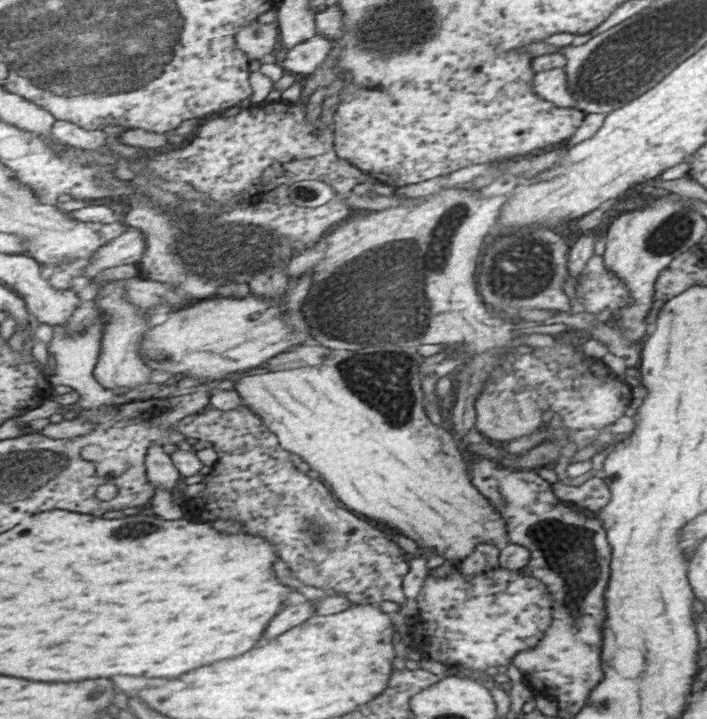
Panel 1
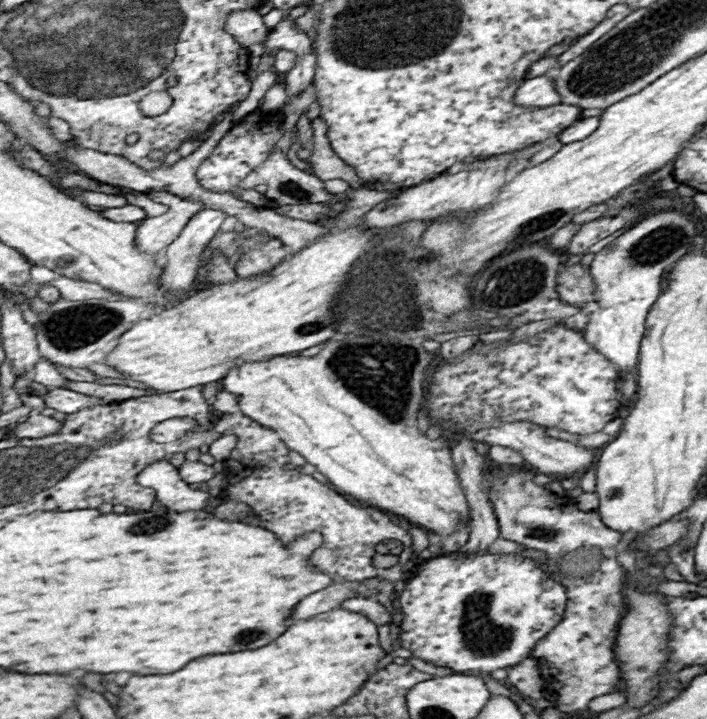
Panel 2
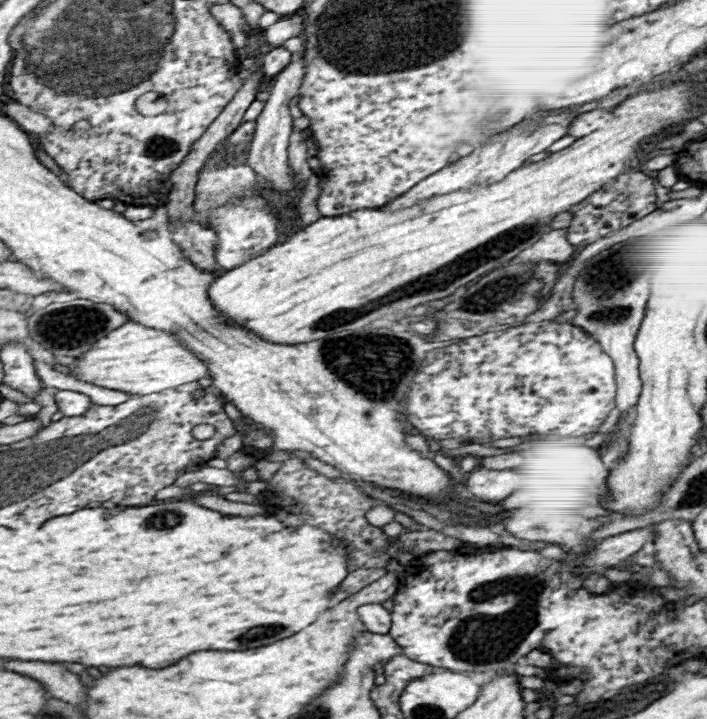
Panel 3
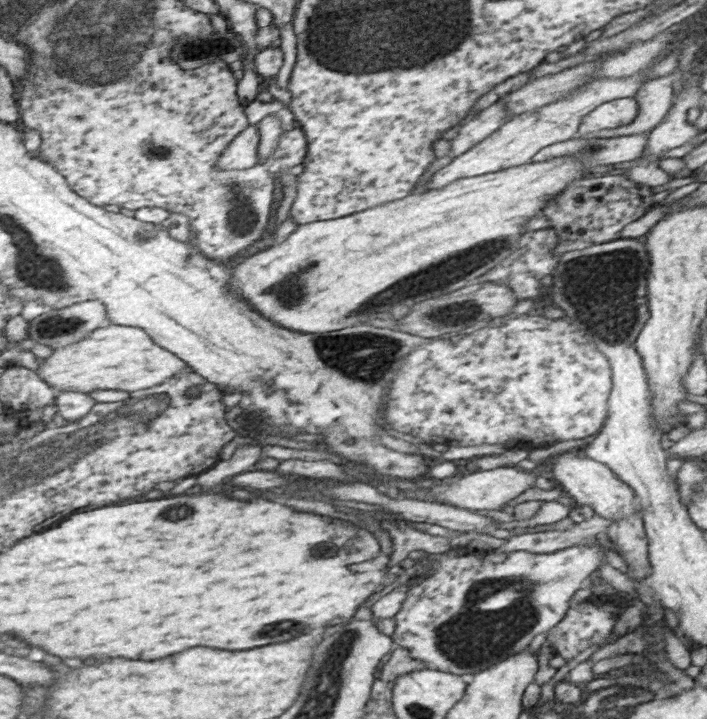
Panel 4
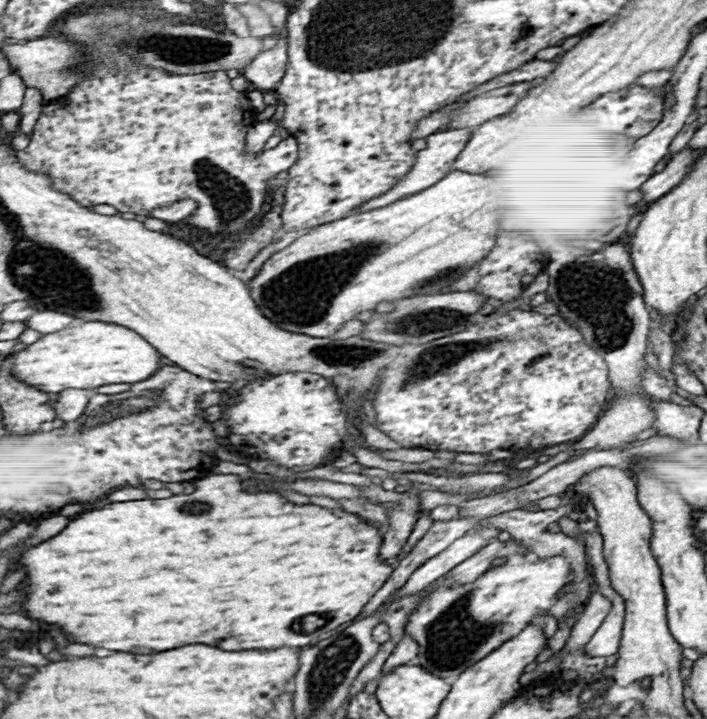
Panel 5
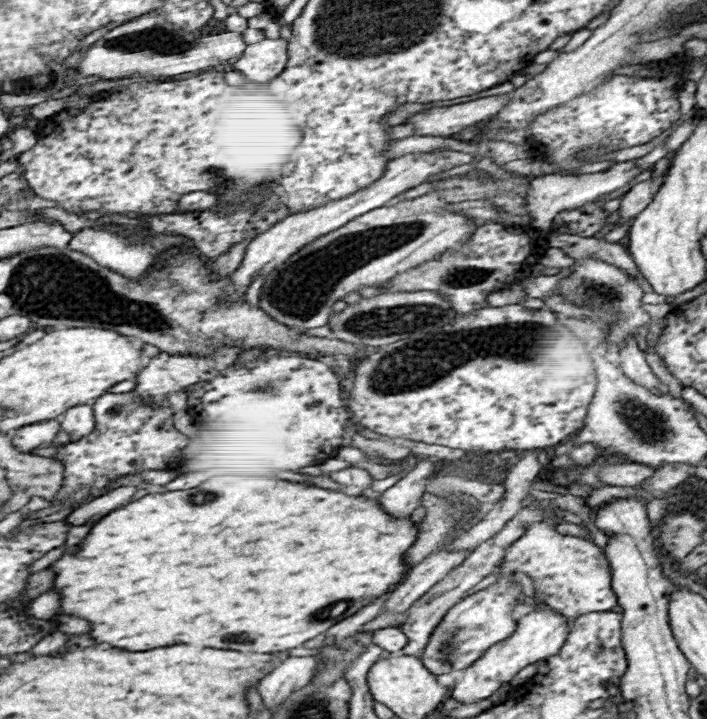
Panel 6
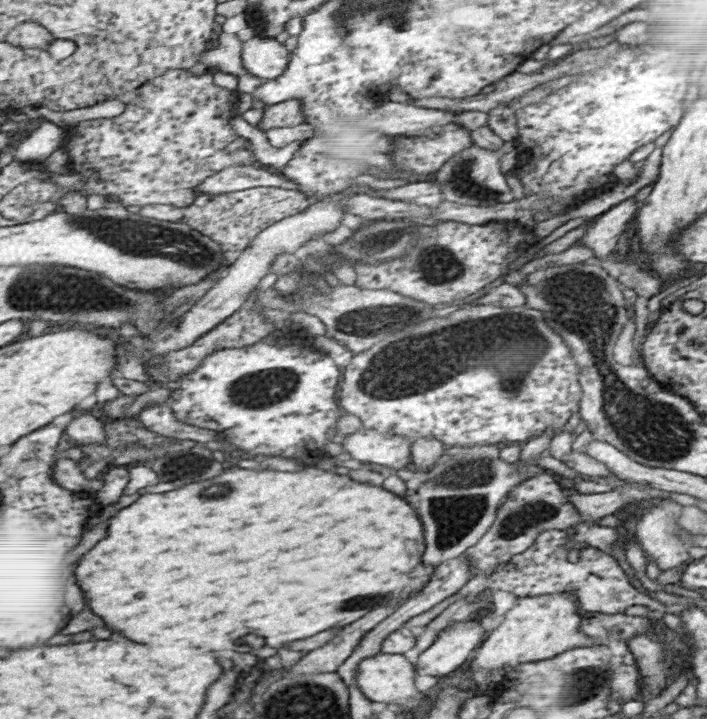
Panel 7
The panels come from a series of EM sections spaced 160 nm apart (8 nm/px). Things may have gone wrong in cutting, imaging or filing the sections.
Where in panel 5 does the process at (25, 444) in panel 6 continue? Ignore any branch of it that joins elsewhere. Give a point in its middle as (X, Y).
(26, 410)

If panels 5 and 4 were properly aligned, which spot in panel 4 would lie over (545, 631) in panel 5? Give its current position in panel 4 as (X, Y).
(550, 634)

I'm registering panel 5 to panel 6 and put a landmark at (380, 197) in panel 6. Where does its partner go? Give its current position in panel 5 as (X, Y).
(379, 201)

